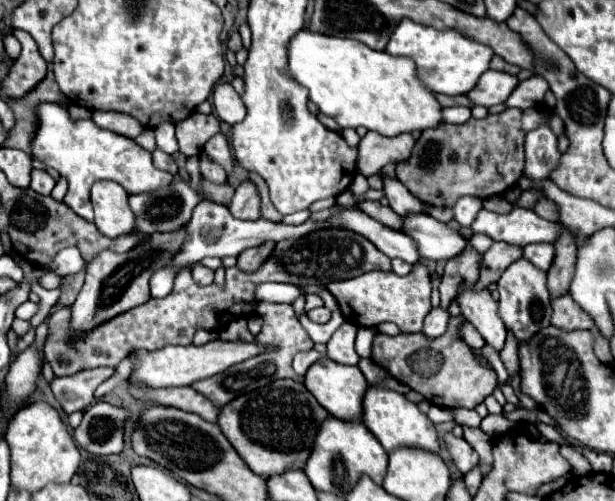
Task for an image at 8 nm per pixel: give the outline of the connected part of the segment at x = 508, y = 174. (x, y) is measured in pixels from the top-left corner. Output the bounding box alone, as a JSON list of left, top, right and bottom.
[396,108,566,206]

